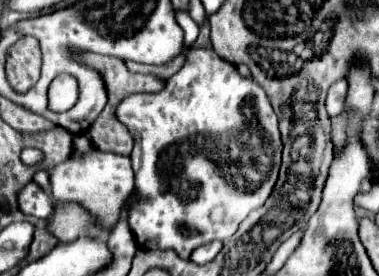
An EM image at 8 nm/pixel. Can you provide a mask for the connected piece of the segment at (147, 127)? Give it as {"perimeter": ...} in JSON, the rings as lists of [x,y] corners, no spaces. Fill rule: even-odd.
{"perimeter":[[[190,48],[180,72],[170,76],[160,92],[124,98],[116,110],[116,116],[128,126],[134,138],[130,160],[136,176],[136,188],[144,200],[132,208],[130,228],[140,248],[172,248],[182,260],[190,260],[190,254],[198,246],[212,240],[228,240],[238,230],[240,222],[268,200],[278,180],[282,138],[278,130],[278,116],[266,92],[210,48]],[[198,134],[212,140],[212,156],[198,154],[198,148],[182,148],[182,140]],[[182,228],[196,234],[182,234]]]}

